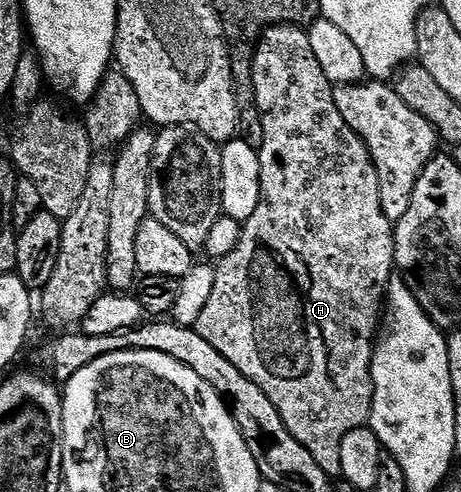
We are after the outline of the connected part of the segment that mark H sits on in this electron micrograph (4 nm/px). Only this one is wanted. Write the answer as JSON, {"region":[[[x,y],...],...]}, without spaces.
{"region":[[[270,25],[261,34],[253,51],[253,86],[259,115],[263,123],[263,143],[259,150],[261,164],[261,202],[255,207],[255,215],[241,226],[241,241],[231,255],[220,258],[215,268],[215,288],[203,315],[199,315],[196,330],[203,339],[215,347],[224,359],[233,363],[252,383],[259,387],[263,394],[271,399],[275,410],[279,411],[288,431],[311,453],[323,471],[330,475],[341,472],[339,451],[343,448],[343,438],[347,431],[362,428],[368,422],[369,413],[373,410],[373,347],[379,332],[379,322],[383,317],[383,306],[389,292],[389,280],[395,276],[393,263],[393,230],[394,222],[383,215],[383,203],[379,203],[379,175],[375,163],[359,135],[343,123],[339,107],[335,107],[333,98],[334,84],[323,75],[315,51],[311,51],[311,39],[308,32],[299,25]]]}

